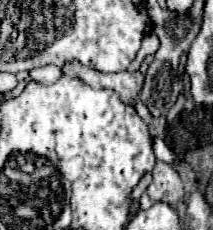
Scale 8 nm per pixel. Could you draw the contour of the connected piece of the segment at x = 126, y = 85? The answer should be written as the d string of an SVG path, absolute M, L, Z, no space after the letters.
M74 64L74 78L86 82L92 88L112 88L124 104L136 104L136 98L140 94L144 76L140 72L116 72L116 74L104 74L90 68L84 68L82 64Z

